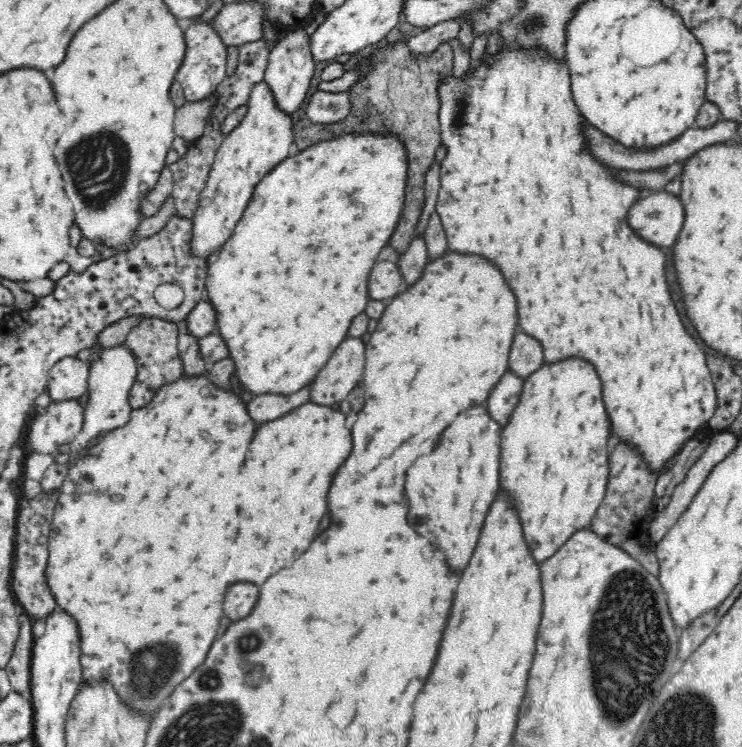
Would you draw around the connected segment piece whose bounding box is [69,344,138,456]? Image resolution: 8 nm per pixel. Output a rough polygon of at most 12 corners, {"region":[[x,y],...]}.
{"region":[[123,344],[89,364],[77,456],[92,438],[124,426],[138,367]]}

